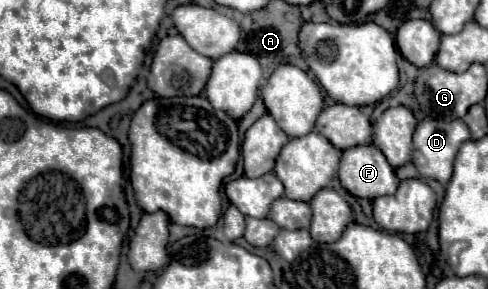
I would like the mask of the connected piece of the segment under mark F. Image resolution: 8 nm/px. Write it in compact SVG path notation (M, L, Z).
M372 143L344 151L338 179L348 193L364 199L392 195L400 183L382 151Z

